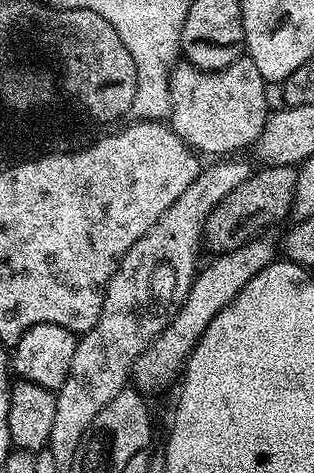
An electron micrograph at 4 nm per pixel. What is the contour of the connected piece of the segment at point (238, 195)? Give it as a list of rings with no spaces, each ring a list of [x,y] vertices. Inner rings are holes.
[[[267,166],[255,169],[250,179],[240,188],[228,192],[216,208],[208,216],[205,228],[202,229],[205,249],[211,255],[227,254],[229,250],[235,250],[253,238],[259,237],[269,226],[274,226],[285,214],[291,213],[296,192],[296,180],[298,170],[292,166]]]

